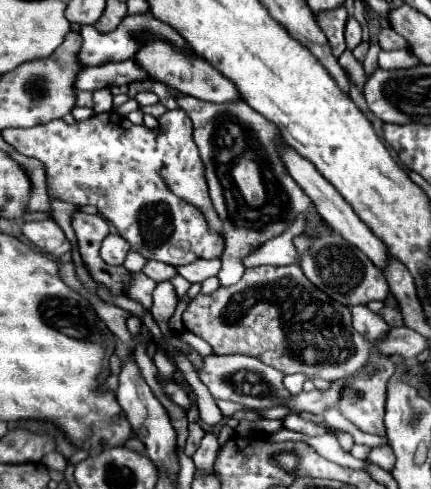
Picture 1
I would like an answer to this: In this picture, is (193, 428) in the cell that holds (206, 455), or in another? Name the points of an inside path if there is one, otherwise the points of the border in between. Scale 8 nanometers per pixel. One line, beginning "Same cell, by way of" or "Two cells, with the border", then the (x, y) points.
Two cells, with the border (192, 458), (194, 456), (194, 453), (198, 450), (198, 447), (200, 446), (202, 439), (205, 437), (206, 432)

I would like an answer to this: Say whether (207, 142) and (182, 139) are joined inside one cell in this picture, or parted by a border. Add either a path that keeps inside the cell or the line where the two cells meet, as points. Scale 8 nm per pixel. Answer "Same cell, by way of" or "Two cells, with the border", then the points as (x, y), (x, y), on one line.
Two cells, with the border (179, 108), (185, 111), (186, 115), (192, 120), (193, 138), (205, 165), (209, 194), (216, 213), (218, 213), (222, 221)

